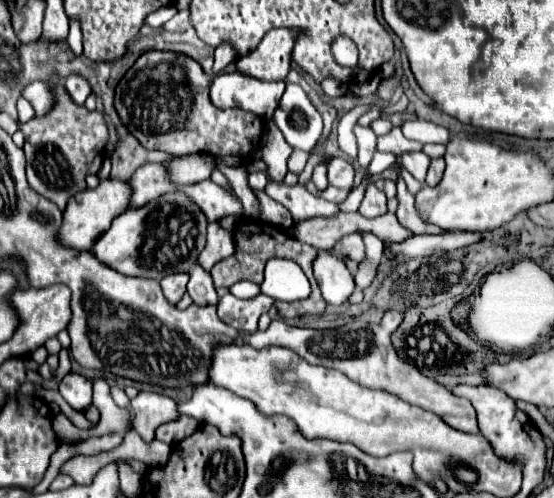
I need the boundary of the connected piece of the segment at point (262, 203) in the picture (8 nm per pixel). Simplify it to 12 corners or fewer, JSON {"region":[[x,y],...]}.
{"region":[[255,190],[259,218],[289,230],[291,212],[271,200],[265,190]]}

